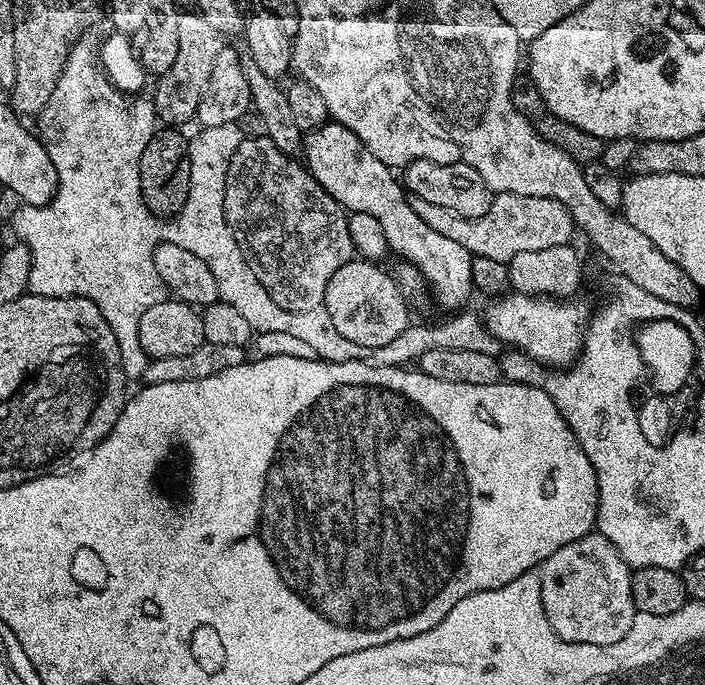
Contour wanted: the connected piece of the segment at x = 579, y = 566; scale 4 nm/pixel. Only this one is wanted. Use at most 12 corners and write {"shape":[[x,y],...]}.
{"shape":[[599,530],[538,569],[552,632],[610,646],[636,617],[633,569]]}

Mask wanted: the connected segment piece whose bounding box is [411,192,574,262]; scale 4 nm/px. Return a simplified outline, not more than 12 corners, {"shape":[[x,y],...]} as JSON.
{"shape":[[497,192],[468,219],[411,197],[430,230],[510,261],[573,238],[554,198]]}

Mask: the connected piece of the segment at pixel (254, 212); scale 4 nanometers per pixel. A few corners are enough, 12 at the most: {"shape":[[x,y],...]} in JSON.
{"shape":[[269,136],[229,160],[225,217],[282,310],[354,256],[345,209]]}

